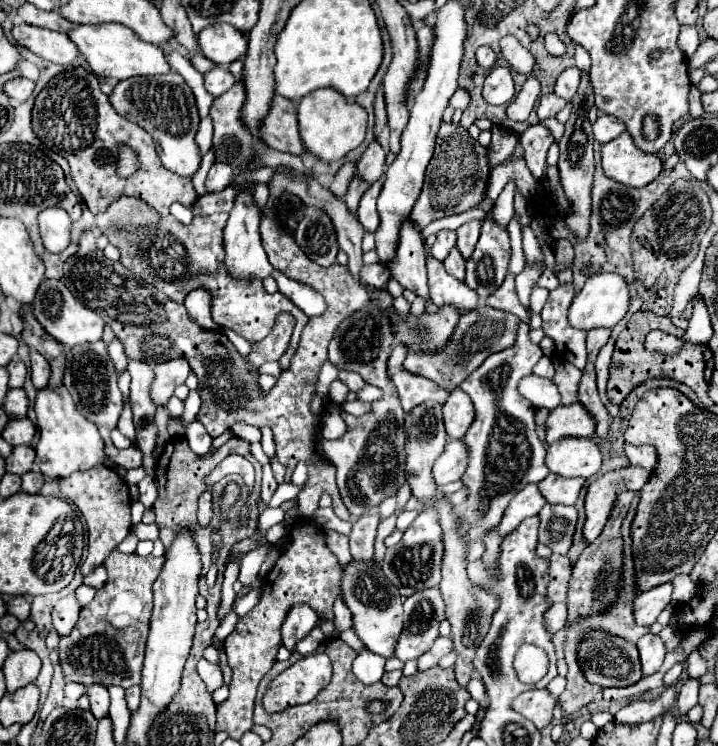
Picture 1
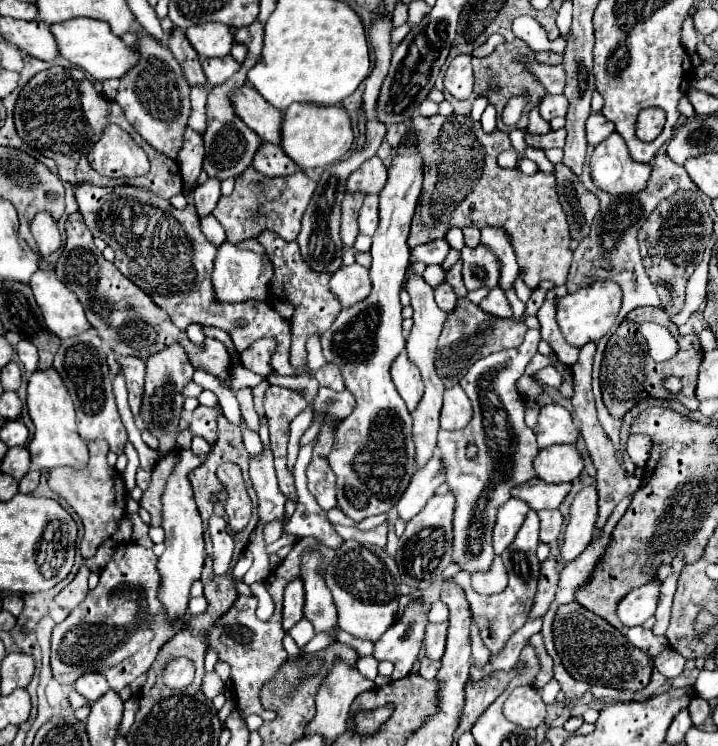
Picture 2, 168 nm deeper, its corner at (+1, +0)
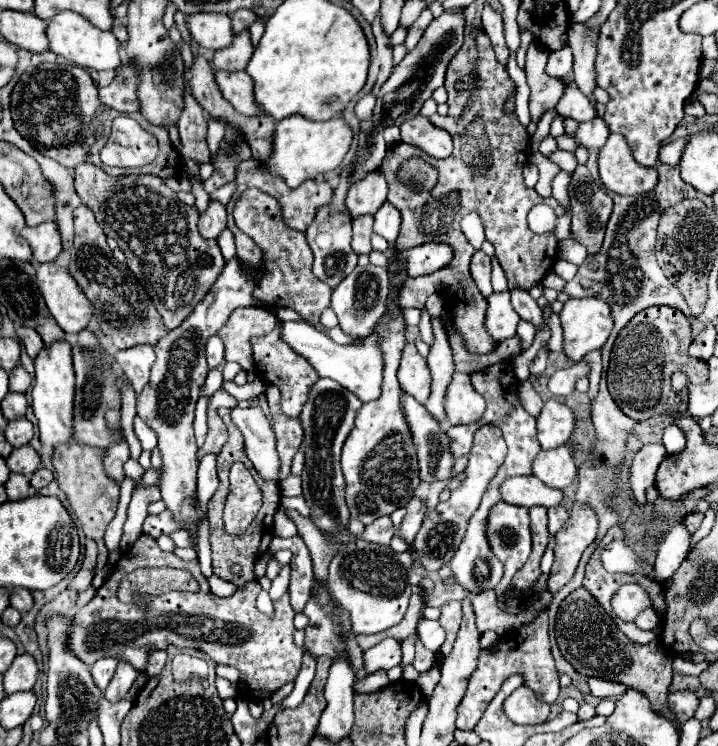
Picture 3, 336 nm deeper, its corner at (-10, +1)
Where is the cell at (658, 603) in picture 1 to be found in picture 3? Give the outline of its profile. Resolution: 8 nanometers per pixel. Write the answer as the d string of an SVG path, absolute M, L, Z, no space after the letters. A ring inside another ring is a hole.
M630 582L630 584L624 584L618 594L612 596L612 610L614 614L624 620L624 622L632 622L634 616L638 616L640 610L644 610L646 606L652 606L650 604L650 596L646 594L646 590L636 584L636 582Z

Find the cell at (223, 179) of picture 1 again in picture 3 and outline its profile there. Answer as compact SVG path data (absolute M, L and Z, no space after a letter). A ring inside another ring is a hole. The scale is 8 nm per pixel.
M210 202L208 210L198 220L200 236L206 240L216 240L226 228L226 208L220 202Z

